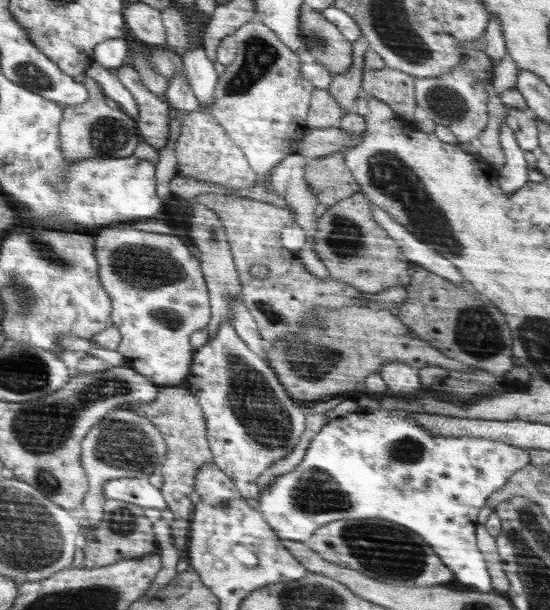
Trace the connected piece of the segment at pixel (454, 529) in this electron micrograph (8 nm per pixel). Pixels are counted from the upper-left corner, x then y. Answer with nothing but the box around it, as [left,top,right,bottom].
[257,409,531,592]

